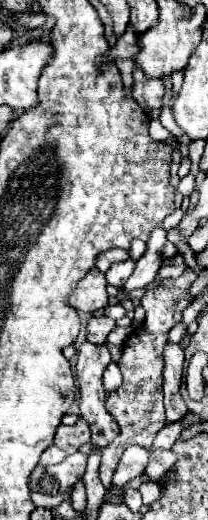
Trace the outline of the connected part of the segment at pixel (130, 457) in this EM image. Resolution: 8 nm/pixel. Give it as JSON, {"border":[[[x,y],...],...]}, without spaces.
{"border":[[[128,446],[126,452],[122,454],[120,462],[118,462],[112,486],[122,488],[132,478],[142,476],[144,468],[146,468],[146,462],[148,462],[148,450],[144,446]]]}

